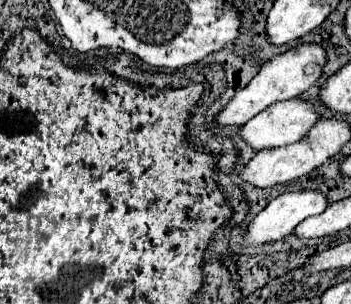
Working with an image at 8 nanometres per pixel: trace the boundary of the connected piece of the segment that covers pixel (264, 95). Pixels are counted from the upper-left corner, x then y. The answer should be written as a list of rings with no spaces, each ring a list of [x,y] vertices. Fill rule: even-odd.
[[[298,45],[282,55],[276,55],[272,61],[260,67],[258,75],[230,99],[230,103],[214,117],[214,121],[220,127],[240,127],[248,119],[252,119],[254,115],[270,107],[272,103],[298,97],[300,93],[304,93],[310,85],[314,85],[320,79],[324,63],[326,63],[326,53],[320,45]]]

